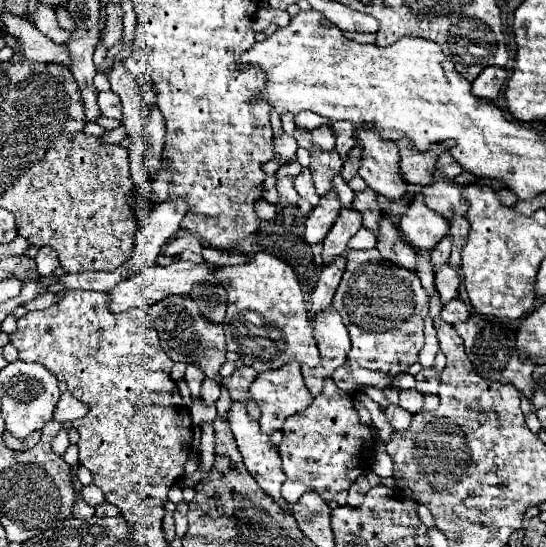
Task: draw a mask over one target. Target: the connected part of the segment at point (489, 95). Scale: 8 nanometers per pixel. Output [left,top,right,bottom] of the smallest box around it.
[472,66,508,102]

